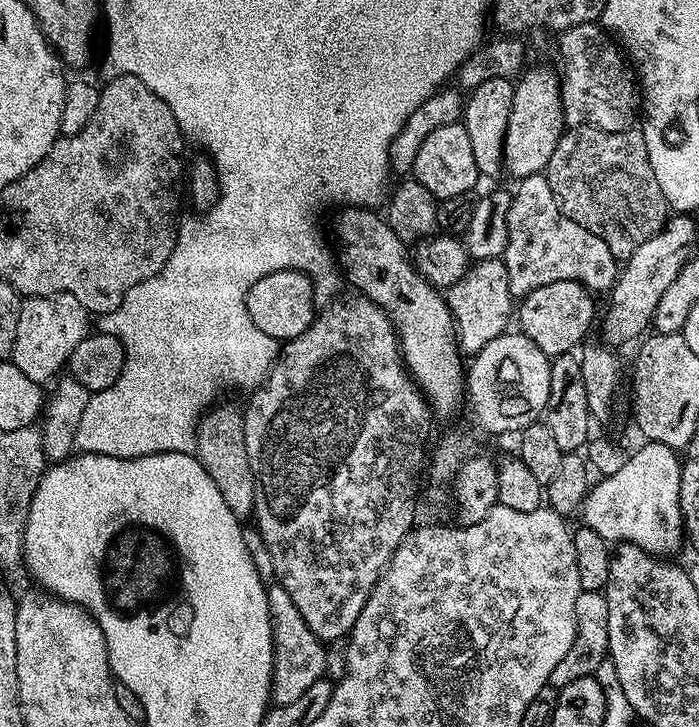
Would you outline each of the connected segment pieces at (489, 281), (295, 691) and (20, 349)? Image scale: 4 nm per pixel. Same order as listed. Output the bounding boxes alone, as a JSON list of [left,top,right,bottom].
[[446,259,514,353],[267,584,327,705],[11,292,89,385]]

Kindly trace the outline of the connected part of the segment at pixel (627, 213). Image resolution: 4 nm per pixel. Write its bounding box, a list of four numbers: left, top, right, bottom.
[546,126,670,261]

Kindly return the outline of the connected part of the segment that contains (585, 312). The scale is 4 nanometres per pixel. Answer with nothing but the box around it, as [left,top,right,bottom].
[519,280,596,358]

